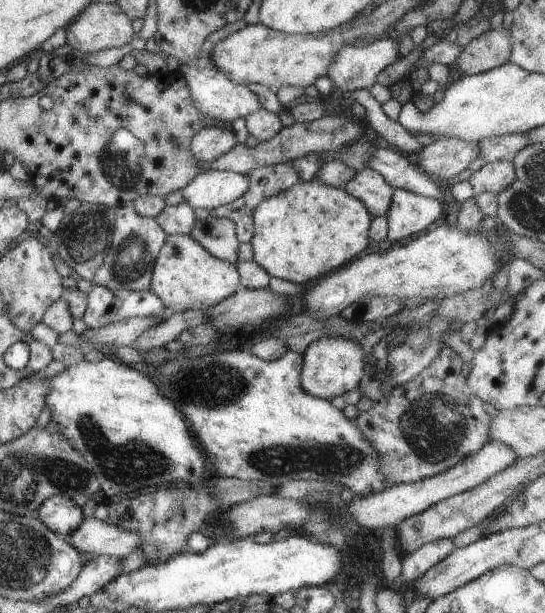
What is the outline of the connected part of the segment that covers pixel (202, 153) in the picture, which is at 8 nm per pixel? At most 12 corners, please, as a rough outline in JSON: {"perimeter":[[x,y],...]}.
{"perimeter":[[205,126],[189,152],[207,164],[236,145],[233,130]]}

